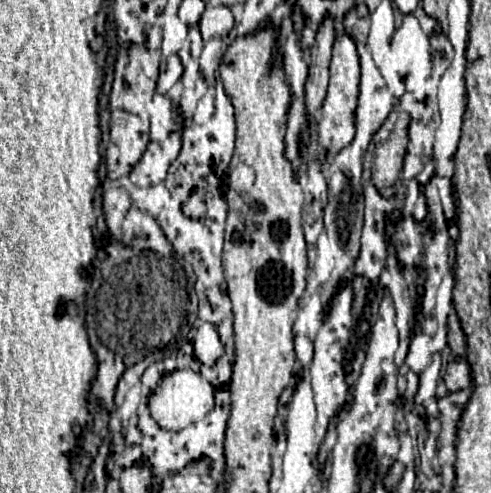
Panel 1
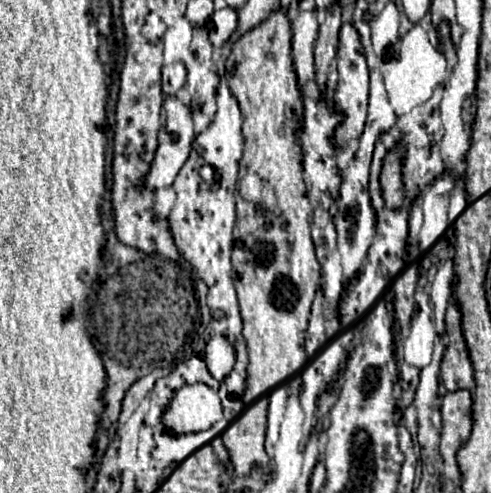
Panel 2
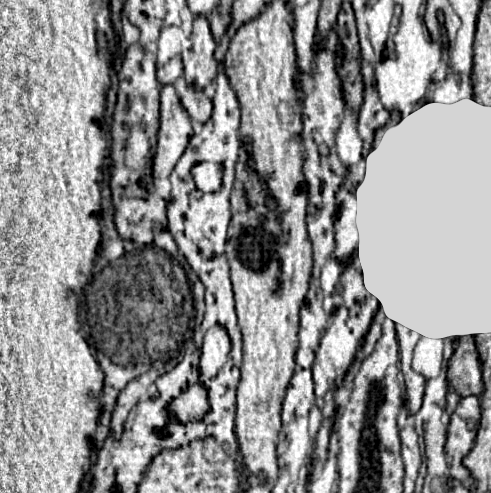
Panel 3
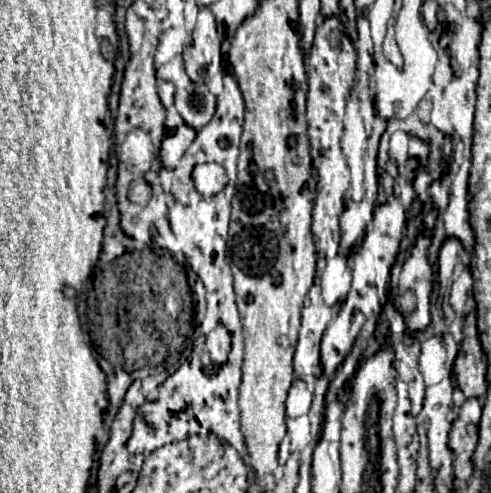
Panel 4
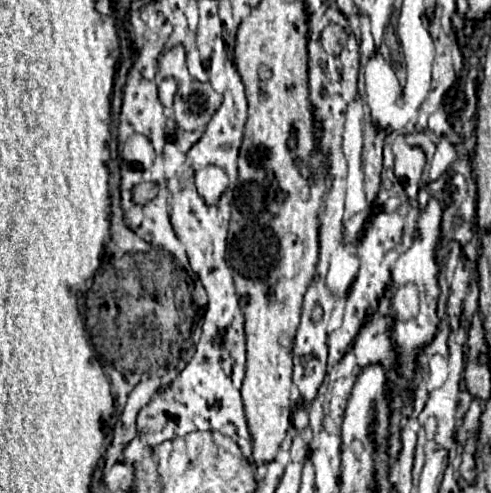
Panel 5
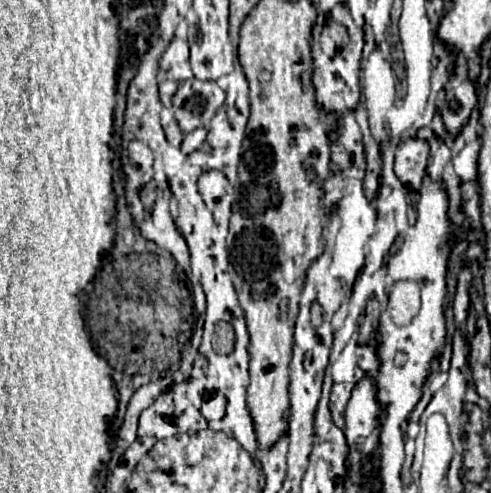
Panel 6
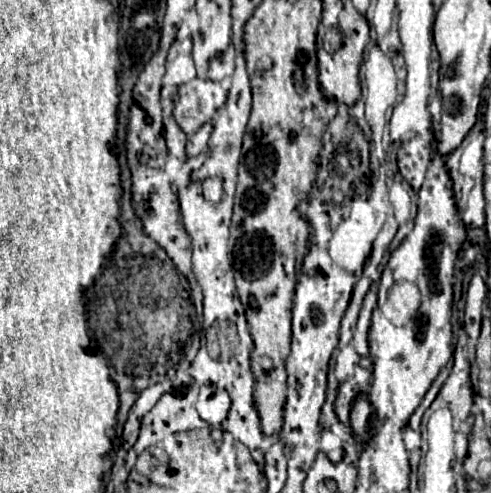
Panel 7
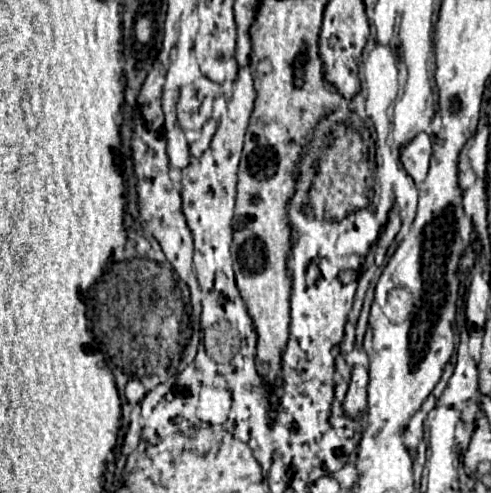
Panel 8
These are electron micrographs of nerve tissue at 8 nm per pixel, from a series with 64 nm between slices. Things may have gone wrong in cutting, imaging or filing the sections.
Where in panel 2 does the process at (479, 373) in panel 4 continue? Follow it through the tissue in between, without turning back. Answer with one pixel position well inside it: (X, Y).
(458, 372)

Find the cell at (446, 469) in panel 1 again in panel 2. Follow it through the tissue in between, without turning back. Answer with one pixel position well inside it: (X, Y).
(456, 409)

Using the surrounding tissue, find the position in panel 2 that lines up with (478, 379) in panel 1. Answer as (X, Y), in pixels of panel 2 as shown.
(474, 375)

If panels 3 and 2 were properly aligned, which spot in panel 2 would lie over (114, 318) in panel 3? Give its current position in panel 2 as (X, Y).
(119, 324)

